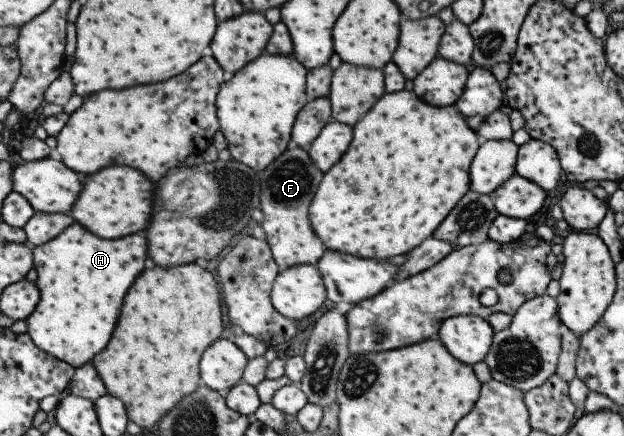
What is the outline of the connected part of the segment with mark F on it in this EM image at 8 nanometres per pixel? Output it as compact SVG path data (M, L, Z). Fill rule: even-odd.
M293 145L262 169L262 173L258 187L259 209L263 213L261 227L278 270L283 271L291 266L315 266L325 247L311 229L308 207L322 173L313 165L306 151Z

